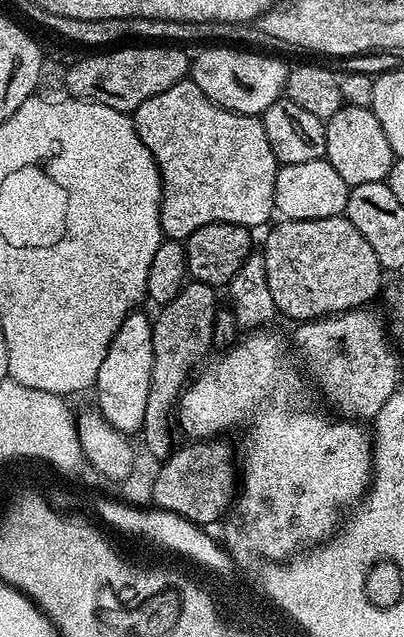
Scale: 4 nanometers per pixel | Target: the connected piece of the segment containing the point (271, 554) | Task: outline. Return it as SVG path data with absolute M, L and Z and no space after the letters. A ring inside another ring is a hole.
M261 327L249 332L247 335L241 336L231 347L225 348L221 352L224 353L221 357L214 358L215 356L213 356L184 386L175 411L175 416L178 418L178 429L181 429L188 436L185 438L188 439L212 439L217 435L223 434L220 433L223 429L232 429L235 425L241 425L244 428L242 476L238 481L238 492L222 521L222 526L224 525L222 544L230 552L236 563L256 561L259 557L262 559L261 562L264 563L283 563L293 555L307 550L309 547L319 546L329 540L337 532L338 526L341 524L340 512L347 505L353 504L352 506L355 506L367 494L368 486L372 480L372 438L369 430L365 426L363 429L360 426L363 424L357 423L355 420L345 419L339 415L331 417L328 413L319 413L318 410L312 409L312 401L308 398L308 389L300 375L301 370L299 368L296 370L288 359L288 353L290 354L289 342L285 338L283 341L278 334L271 333L270 330L271 328Z

